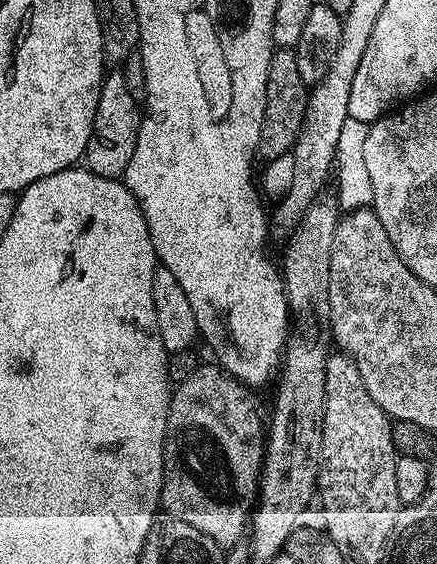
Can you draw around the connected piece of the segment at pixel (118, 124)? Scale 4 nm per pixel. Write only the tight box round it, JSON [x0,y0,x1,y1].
[83,70,142,179]

